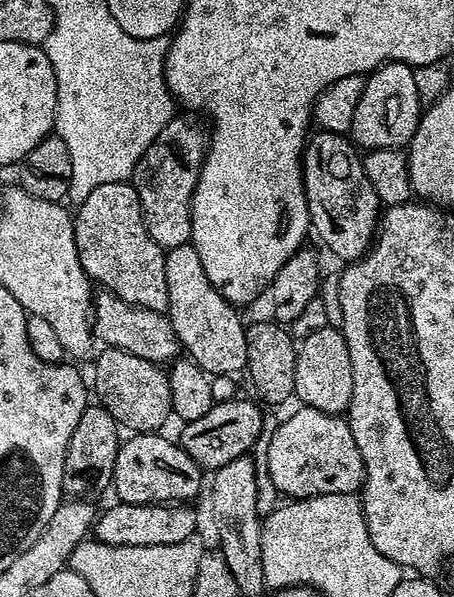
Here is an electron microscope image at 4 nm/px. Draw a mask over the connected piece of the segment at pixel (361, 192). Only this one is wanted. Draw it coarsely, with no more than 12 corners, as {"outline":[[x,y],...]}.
{"outline":[[348,136],[308,138],[301,174],[312,232],[365,256],[383,206]]}

